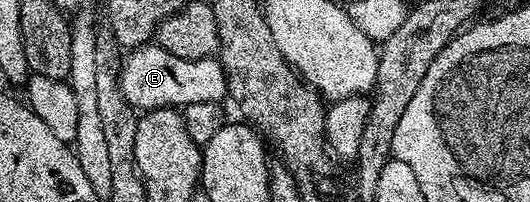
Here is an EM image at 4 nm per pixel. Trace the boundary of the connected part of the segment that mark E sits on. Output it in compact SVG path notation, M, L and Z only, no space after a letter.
M148 42L140 48L130 49L122 57L119 66L119 85L125 98L136 110L153 108L177 108L193 102L219 102L227 96L227 79L225 70L218 59L177 58L177 54L169 54L158 42Z

